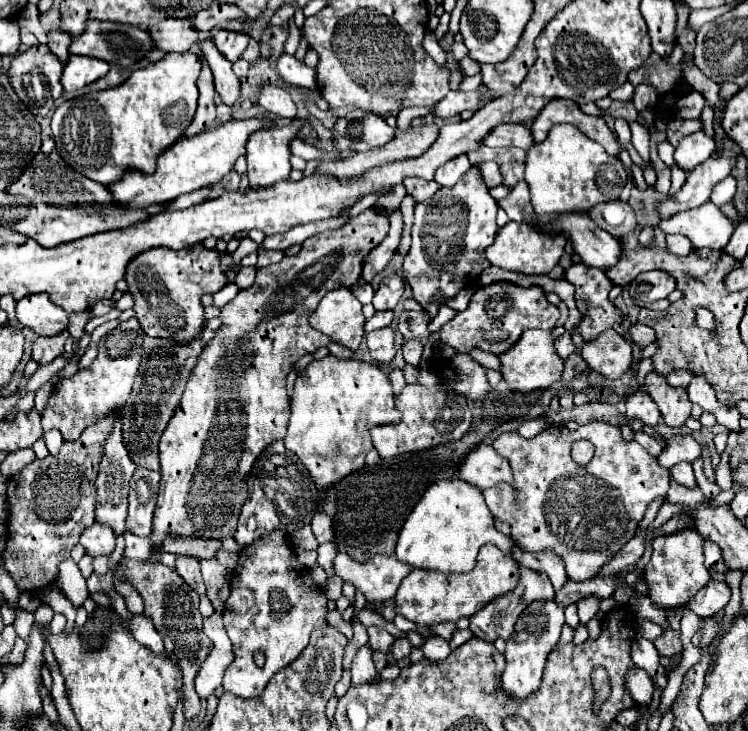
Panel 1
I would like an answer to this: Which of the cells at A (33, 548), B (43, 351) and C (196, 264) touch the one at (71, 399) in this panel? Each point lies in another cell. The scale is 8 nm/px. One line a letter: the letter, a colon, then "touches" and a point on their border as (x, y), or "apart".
A: touches (91, 425)
B: apart
C: touches (139, 325)

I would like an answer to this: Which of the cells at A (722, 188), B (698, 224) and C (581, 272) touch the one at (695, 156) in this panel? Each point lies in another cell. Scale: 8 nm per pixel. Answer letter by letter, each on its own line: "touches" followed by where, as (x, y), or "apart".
A: apart
B: apart
C: apart

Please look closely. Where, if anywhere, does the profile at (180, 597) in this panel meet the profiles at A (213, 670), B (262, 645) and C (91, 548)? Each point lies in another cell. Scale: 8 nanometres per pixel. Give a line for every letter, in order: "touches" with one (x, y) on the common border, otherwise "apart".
A: touches (197, 673)
B: apart
C: apart

